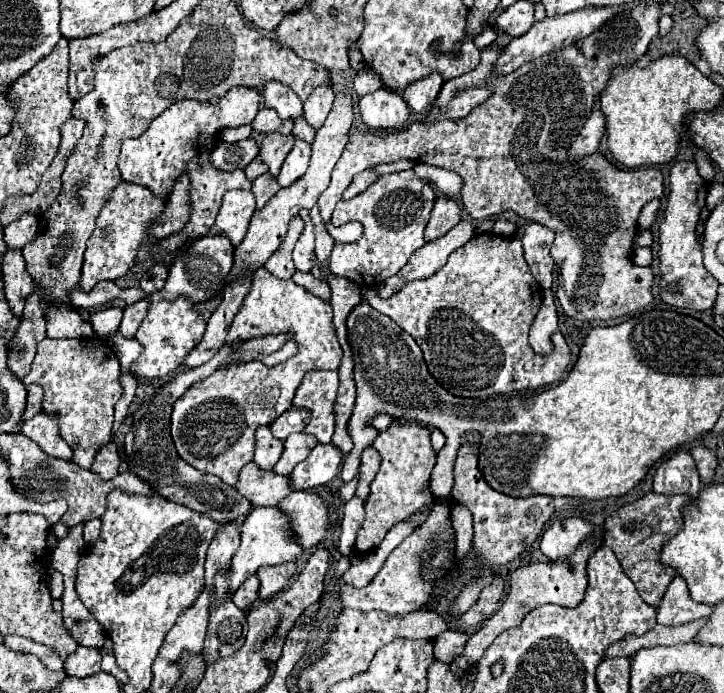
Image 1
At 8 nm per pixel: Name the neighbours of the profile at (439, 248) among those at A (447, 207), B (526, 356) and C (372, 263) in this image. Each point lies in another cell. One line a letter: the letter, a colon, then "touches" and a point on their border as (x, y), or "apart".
A: touches (444, 233)
B: touches (436, 271)
C: touches (404, 265)

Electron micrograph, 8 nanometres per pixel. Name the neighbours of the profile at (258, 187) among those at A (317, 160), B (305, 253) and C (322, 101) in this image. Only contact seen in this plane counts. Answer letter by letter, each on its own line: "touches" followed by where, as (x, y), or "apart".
A: touches (269, 199)
B: apart
C: apart

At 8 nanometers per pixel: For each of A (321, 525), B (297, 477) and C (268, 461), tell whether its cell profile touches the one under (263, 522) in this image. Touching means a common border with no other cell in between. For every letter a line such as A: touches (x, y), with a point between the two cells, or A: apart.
A: touches (293, 527)
B: apart
C: apart

